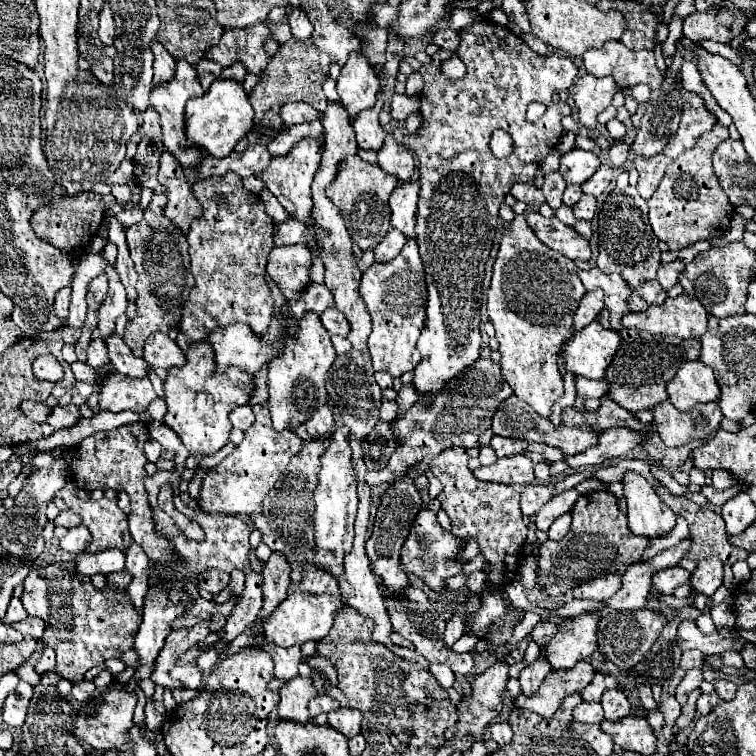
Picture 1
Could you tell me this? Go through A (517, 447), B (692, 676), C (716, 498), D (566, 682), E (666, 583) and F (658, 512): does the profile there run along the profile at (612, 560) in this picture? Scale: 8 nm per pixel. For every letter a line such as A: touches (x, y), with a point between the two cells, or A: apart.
A: apart
B: apart
C: apart
D: apart
E: apart
F: touches (633, 533)

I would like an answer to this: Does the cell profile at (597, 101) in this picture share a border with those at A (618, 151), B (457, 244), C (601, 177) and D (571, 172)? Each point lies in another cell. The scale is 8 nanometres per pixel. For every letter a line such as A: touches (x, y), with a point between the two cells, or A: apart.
A: apart
B: touches (574, 82)
C: apart
D: apart

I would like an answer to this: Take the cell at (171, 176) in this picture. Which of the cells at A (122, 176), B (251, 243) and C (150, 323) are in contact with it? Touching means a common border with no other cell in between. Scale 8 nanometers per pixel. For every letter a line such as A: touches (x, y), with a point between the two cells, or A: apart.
A: apart
B: touches (201, 207)
C: touches (170, 219)

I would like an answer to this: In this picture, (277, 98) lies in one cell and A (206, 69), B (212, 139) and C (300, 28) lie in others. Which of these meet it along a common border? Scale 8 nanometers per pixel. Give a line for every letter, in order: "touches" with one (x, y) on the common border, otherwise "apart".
A: apart
B: touches (252, 108)
C: touches (300, 39)

